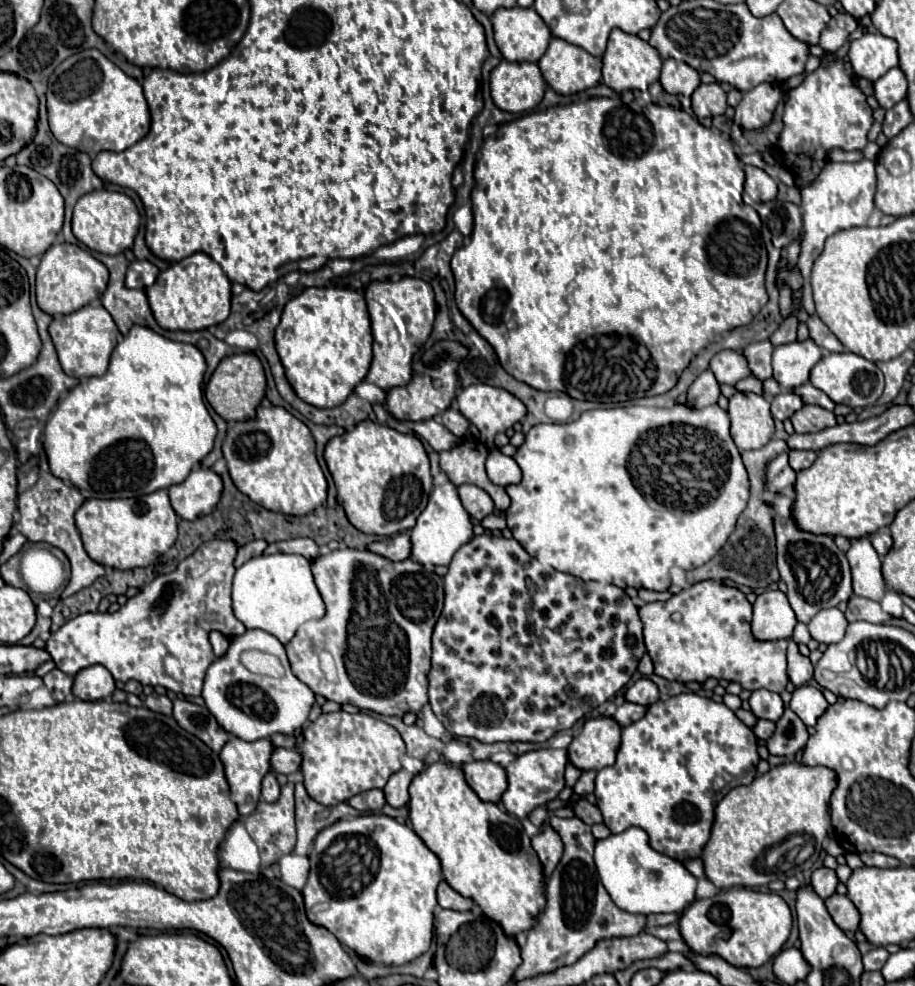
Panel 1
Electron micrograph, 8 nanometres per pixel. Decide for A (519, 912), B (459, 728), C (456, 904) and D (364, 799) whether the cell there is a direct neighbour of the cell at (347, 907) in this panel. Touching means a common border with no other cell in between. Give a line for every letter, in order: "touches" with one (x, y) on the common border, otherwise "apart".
A: touches (428, 848)
B: apart
C: touches (436, 893)
D: touches (371, 811)

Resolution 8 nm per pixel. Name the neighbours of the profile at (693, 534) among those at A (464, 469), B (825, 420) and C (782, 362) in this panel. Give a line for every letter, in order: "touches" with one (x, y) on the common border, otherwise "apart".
A: touches (508, 498)
B: apart
C: apart

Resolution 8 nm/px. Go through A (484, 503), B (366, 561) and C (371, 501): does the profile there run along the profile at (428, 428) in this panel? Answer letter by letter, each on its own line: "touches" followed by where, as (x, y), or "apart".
A: apart
B: apart
C: touches (417, 436)

